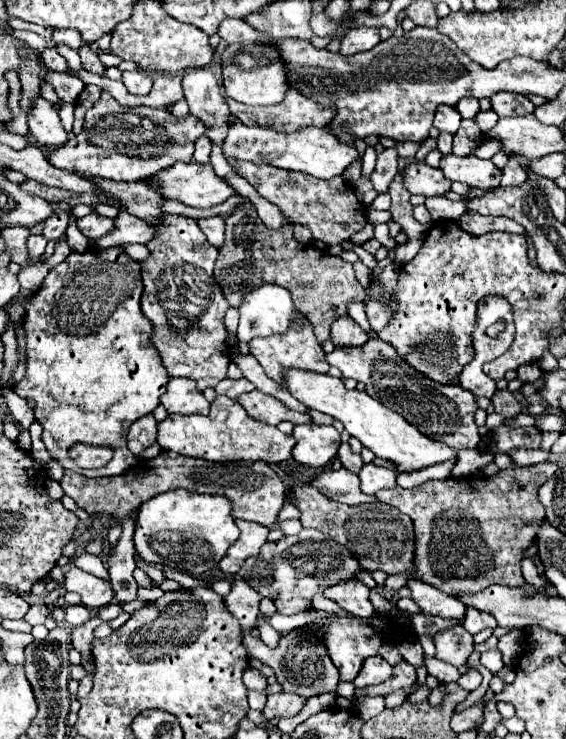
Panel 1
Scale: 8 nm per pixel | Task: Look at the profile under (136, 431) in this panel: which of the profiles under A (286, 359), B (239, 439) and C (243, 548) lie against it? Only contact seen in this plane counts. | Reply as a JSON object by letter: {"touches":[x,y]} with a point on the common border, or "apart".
{"A":"apart","B":{"touches":[157,432]},"C":"apart"}

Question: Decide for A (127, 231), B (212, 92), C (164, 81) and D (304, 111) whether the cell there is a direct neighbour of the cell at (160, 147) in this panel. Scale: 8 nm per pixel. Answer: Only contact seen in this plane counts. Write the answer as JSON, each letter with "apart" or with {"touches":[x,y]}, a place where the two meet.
{"A":"apart","B":{"touches":[199,119]},"C":{"touches":[153,106]},"D":"apart"}

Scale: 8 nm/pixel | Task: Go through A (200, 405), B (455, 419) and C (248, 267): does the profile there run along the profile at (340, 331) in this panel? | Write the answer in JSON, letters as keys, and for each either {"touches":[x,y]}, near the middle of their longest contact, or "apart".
{"A":"apart","B":{"touches":[352,345]},"C":{"touches":[333,323]}}

